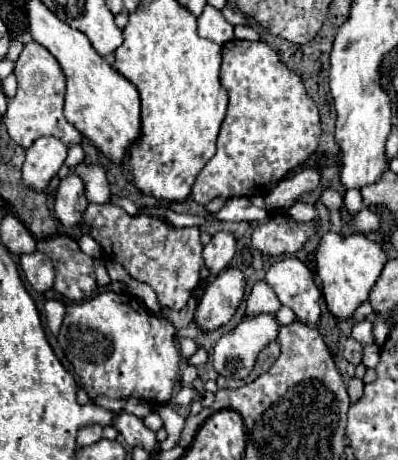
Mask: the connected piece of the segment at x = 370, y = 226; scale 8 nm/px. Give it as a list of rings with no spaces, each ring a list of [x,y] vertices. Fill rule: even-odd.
[[[365,209],[365,211],[357,213],[357,215],[353,215],[353,219],[351,219],[351,227],[357,229],[357,231],[363,231],[363,233],[377,231],[377,229],[379,229],[379,217],[377,217],[373,211]]]

